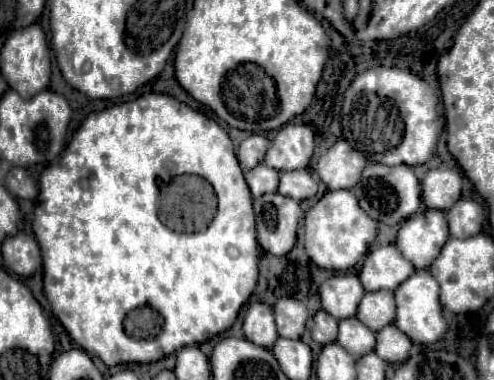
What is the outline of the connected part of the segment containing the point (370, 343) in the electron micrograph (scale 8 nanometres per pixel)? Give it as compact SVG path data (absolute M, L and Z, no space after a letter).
M346 318L340 322L340 334L338 334L338 344L344 350L350 350L350 354L362 356L370 354L376 346L376 338L372 330L366 330L358 318Z

